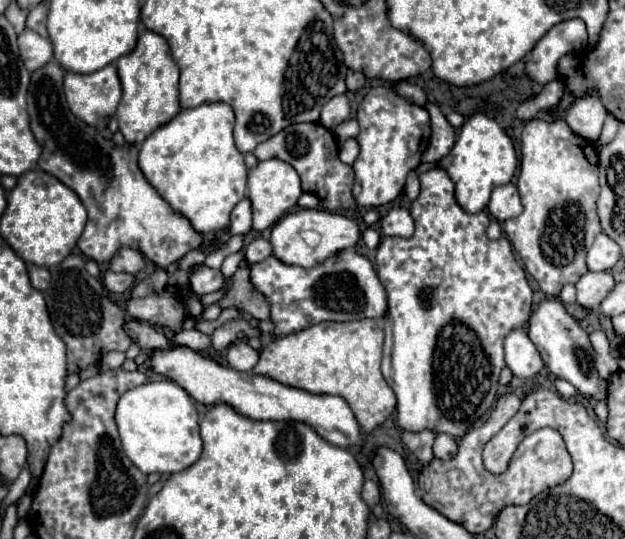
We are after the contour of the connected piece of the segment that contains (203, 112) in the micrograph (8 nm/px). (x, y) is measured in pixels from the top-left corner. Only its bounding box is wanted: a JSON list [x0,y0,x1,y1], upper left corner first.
[139,103,247,233]

